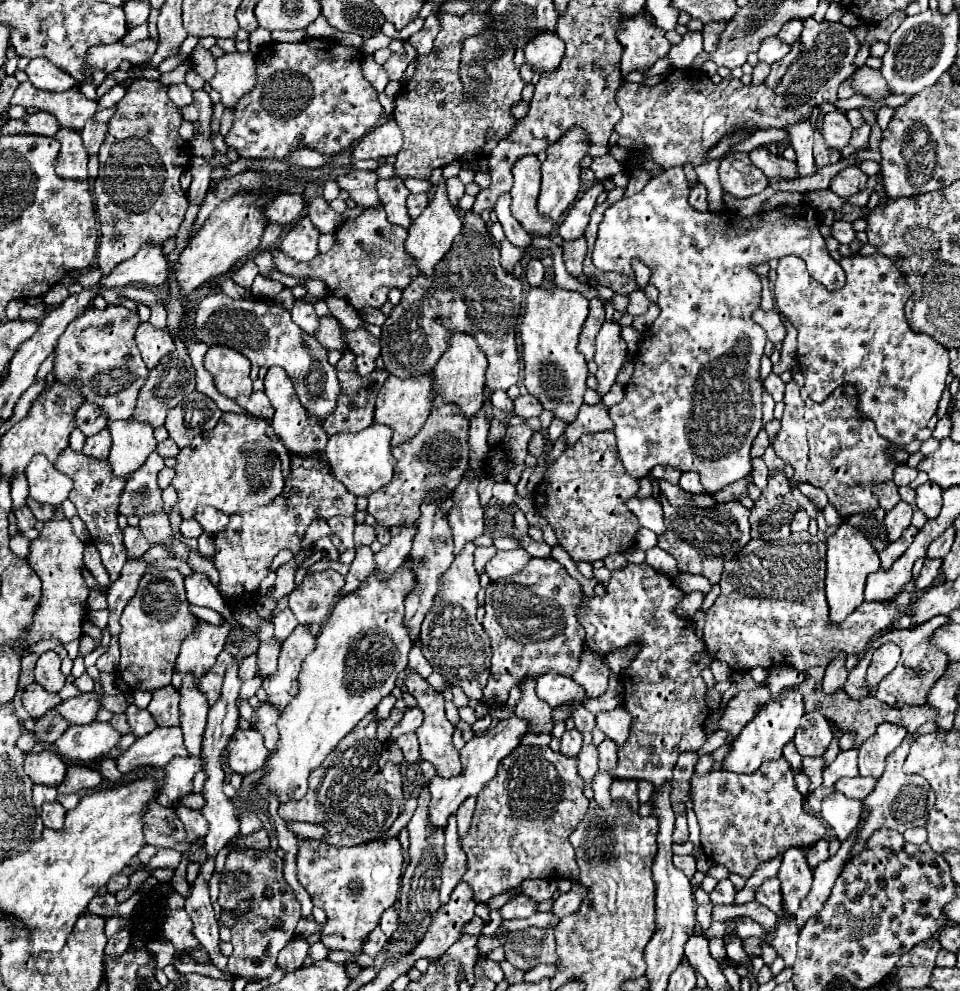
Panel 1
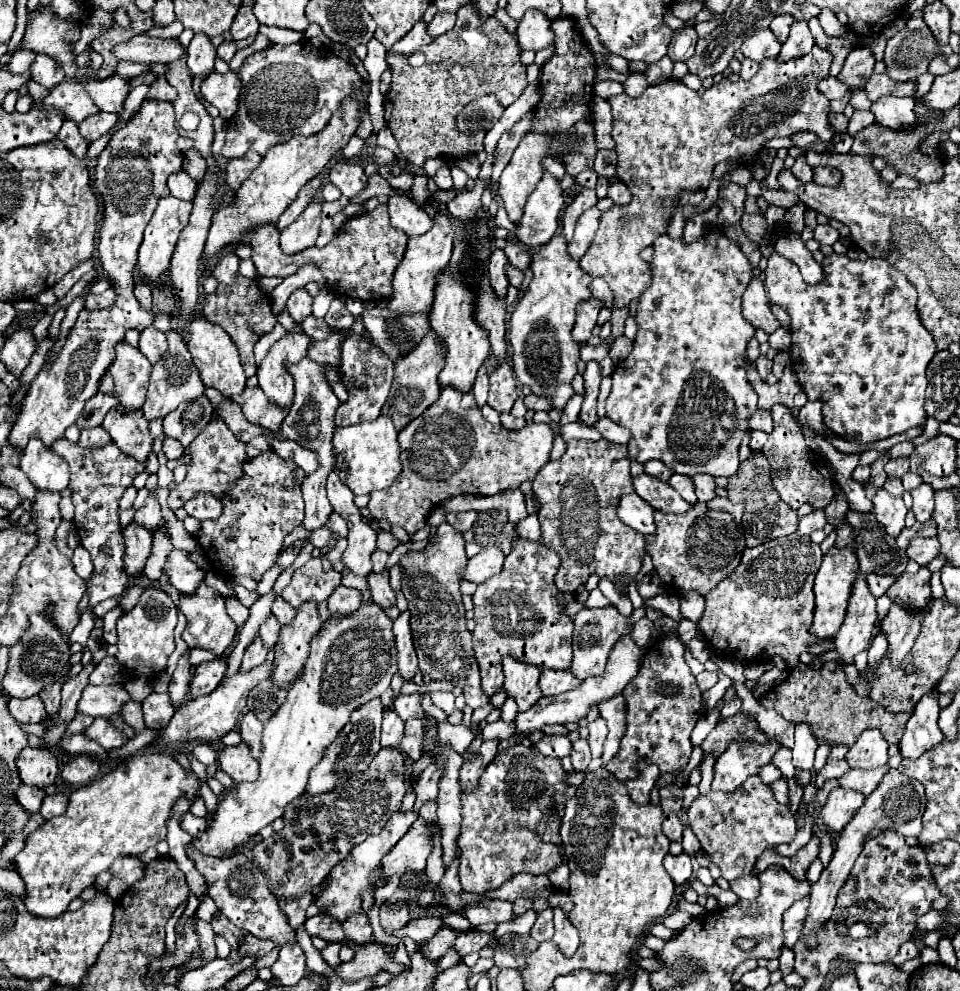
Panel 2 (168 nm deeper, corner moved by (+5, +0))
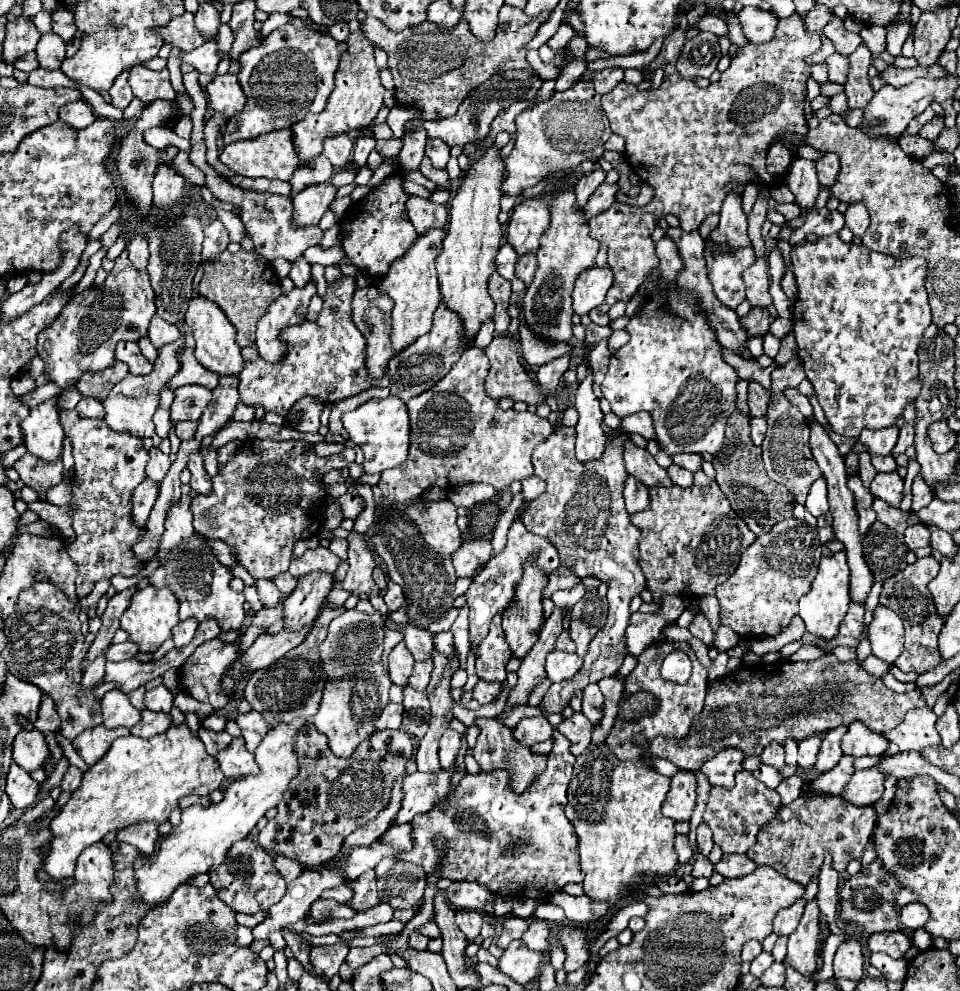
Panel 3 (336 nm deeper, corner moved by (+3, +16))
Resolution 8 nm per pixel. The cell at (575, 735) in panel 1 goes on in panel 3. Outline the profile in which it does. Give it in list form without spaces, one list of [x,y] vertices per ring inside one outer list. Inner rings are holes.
[[[523,718],[515,728],[515,738],[527,746],[551,740],[555,728],[549,724],[547,718]]]

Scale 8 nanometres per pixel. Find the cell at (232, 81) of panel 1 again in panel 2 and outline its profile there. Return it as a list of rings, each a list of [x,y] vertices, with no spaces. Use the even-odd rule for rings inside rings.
[[[213,72],[201,82],[201,98],[215,106],[223,120],[229,120],[237,112],[239,90],[241,82],[235,72],[227,72],[225,76]]]

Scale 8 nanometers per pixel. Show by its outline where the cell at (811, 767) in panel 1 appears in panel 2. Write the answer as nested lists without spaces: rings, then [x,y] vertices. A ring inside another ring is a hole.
[[[789,780],[787,786],[789,786],[789,804],[787,804],[787,808],[789,808],[791,812],[797,812],[799,804],[801,804],[801,798],[803,798],[803,788],[797,786],[795,780]]]

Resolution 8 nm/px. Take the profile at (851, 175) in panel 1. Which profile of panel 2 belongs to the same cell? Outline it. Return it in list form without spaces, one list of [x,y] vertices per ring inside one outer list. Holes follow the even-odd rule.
[[[819,166],[813,168],[813,182],[821,186],[835,186],[841,180],[841,172],[831,168],[831,166]]]

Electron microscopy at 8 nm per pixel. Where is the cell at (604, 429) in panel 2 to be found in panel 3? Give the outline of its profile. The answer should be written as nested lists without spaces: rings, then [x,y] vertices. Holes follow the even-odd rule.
[[[637,412],[633,416],[621,418],[621,430],[627,432],[627,434],[641,434],[647,440],[653,440],[655,438],[653,422],[651,422],[649,412]]]

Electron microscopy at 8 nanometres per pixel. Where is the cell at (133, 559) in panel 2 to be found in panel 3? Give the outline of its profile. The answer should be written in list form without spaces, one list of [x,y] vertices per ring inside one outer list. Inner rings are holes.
[[[143,480],[135,492],[133,492],[133,508],[131,508],[131,520],[137,528],[145,526],[145,520],[149,518],[149,512],[157,500],[159,494],[159,486],[155,486],[151,480]]]

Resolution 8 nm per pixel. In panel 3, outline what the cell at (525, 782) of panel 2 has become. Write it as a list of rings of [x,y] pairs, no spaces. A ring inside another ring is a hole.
[[[477,718],[475,724],[481,728],[481,734],[477,738],[477,744],[473,748],[475,752],[475,760],[481,766],[481,772],[491,772],[491,770],[507,770],[509,778],[511,778],[511,788],[517,794],[523,794],[533,778],[541,776],[541,772],[545,772],[545,764],[547,764],[547,754],[535,754],[529,748],[525,748],[523,744],[517,744],[515,736],[513,736],[513,728],[503,726],[501,722],[497,722],[495,718]]]

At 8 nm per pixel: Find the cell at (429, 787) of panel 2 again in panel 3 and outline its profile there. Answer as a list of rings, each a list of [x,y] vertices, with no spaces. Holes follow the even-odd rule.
[[[447,730],[447,732],[441,736],[441,748],[439,748],[441,768],[451,768],[451,766],[453,766],[455,756],[457,756],[457,752],[459,752],[459,746],[461,746],[461,740],[459,740],[459,734],[457,734],[457,732]]]

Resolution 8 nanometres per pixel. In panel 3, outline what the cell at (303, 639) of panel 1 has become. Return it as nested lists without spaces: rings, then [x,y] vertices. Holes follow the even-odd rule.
[[[311,572],[309,576],[301,576],[293,594],[283,602],[285,628],[301,630],[309,626],[317,618],[317,612],[323,606],[325,596],[331,592],[331,586],[333,576],[325,572]]]

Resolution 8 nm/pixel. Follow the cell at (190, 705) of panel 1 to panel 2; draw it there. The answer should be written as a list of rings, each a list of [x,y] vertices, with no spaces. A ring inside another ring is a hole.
[[[189,650],[179,658],[179,664],[177,664],[177,670],[169,682],[169,696],[171,696],[171,702],[175,708],[179,708],[179,702],[185,698],[185,694],[189,692]]]

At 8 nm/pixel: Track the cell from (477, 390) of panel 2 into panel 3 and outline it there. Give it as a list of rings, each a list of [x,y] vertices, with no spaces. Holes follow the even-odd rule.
[[[493,319],[487,320],[483,326],[481,326],[481,330],[479,330],[479,334],[477,334],[477,340],[473,342],[477,348],[481,348],[481,350],[485,350],[489,344],[491,344],[491,340],[493,340],[495,328]]]

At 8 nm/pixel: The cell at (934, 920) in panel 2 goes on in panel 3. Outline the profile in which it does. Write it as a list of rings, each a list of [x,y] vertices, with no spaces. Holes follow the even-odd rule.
[[[911,902],[911,904],[905,904],[901,908],[901,918],[899,920],[907,930],[917,930],[927,922],[927,916],[929,916],[929,910],[925,908],[925,904]]]

